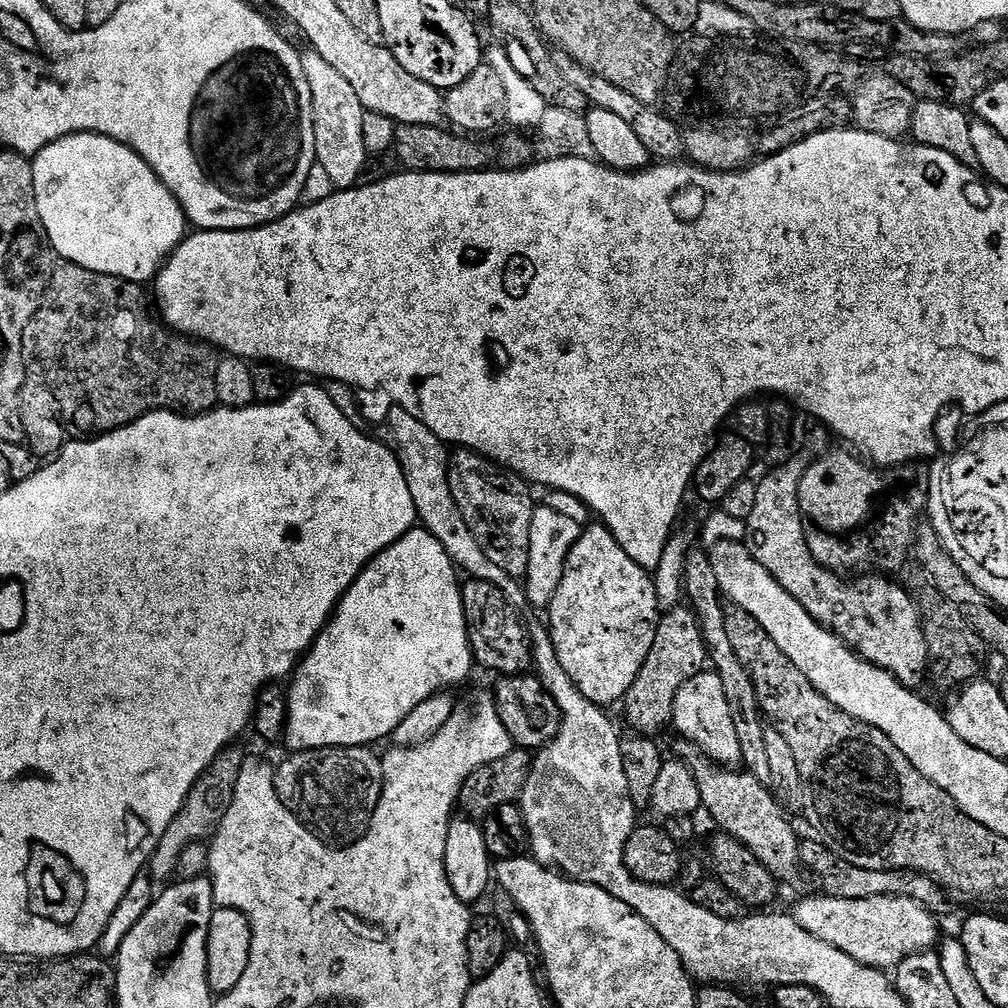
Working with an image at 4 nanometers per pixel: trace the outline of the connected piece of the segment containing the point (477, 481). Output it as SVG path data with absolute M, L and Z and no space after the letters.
M456 450L448 461L448 481L454 502L470 526L470 534L478 538L482 554L508 576L523 578L528 572L530 554L530 522L534 511L529 481L471 450Z

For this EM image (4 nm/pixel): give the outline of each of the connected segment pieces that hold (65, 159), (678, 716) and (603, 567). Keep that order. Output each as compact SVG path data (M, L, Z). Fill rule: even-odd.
M77 132L74 136L64 136L61 140L55 140L52 144L46 145L32 160L32 173L34 174L34 194L40 221L46 230L53 253L61 261L77 264L86 270L94 270L100 275L117 276L130 281L131 284L144 286L147 285L147 280L148 283L155 281L156 273L160 271L164 261L184 241L186 235L184 211L180 209L180 204L174 198L172 191L161 182L158 174L154 174L152 167L135 150L126 147L122 142L111 140L109 136L97 136L95 132Z
M714 670L699 672L685 682L682 690L678 690L678 698L674 698L672 724L689 740L685 740L689 745L695 746L709 760L721 766L740 764L742 750L738 746L730 706L726 702L726 693L722 691L722 678L718 678Z
M595 523L581 531L578 542L574 542L570 550L564 577L558 582L554 598L546 609L546 623L554 650L558 650L558 659L566 674L570 674L574 686L578 686L578 690L582 690L590 702L601 706L619 705L630 686L634 686L634 678L638 678L638 670L642 670L642 662L646 662L650 646L654 646L654 634L658 630L662 607L656 597L656 584L648 577L651 576L649 569L638 566L638 562L634 562L634 558L622 550L618 538L614 538L609 528L605 528L603 523Z

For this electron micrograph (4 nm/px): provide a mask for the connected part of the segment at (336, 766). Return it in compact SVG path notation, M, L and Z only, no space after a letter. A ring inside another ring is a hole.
M368 746L293 751L276 768L276 792L317 836L336 846L356 844L367 834L384 789L384 766L372 751Z

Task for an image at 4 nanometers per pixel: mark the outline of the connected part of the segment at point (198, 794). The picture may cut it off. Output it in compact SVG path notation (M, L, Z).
M229 746L223 748L210 762L210 766L194 782L182 810L170 822L166 834L158 842L158 846L152 852L152 858L148 861L146 868L153 881L168 882L176 876L176 867L178 858L182 856L182 850L190 844L211 841L215 836L218 826L222 826L222 818L226 818L226 810L230 810L230 802L234 802L234 786L238 786L238 774L242 770L246 759L246 753L240 749L240 746Z

